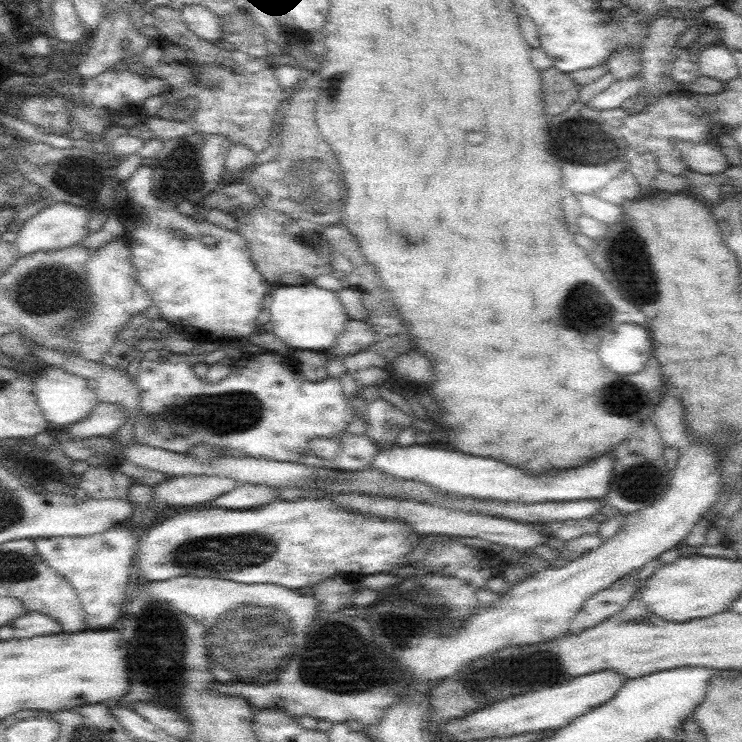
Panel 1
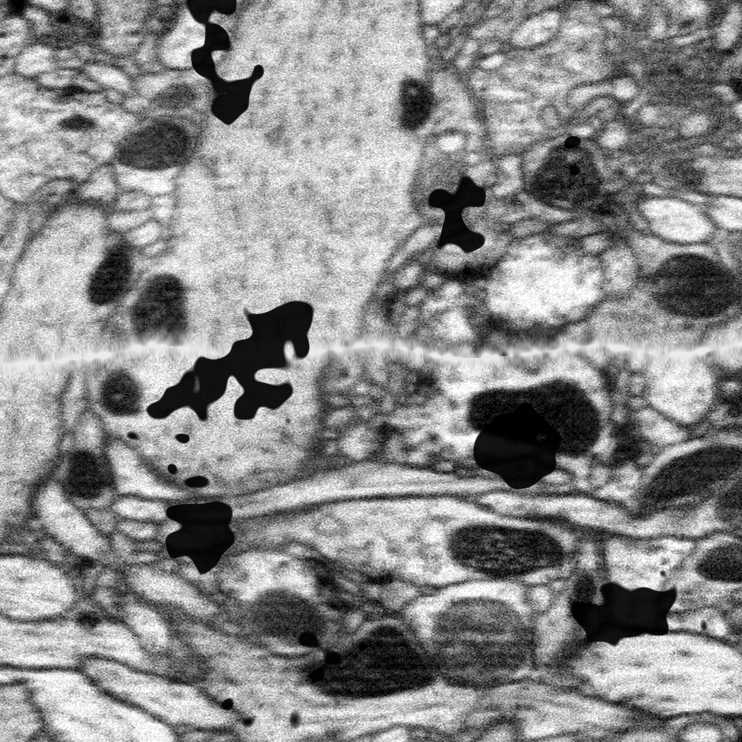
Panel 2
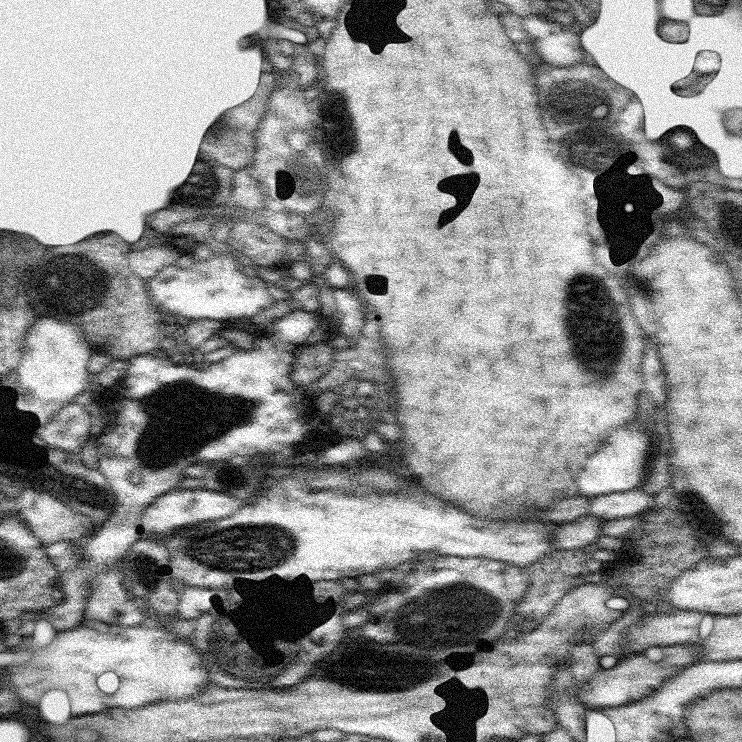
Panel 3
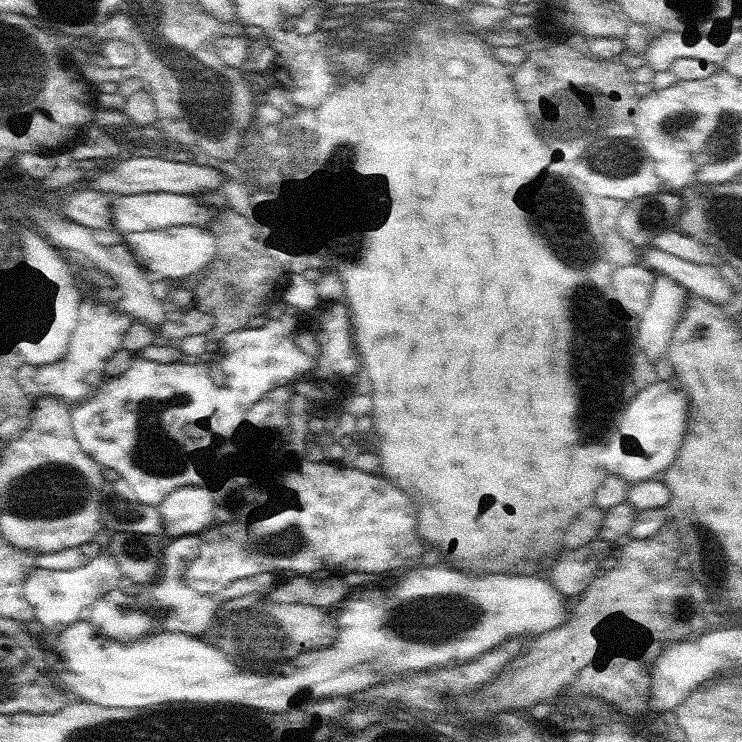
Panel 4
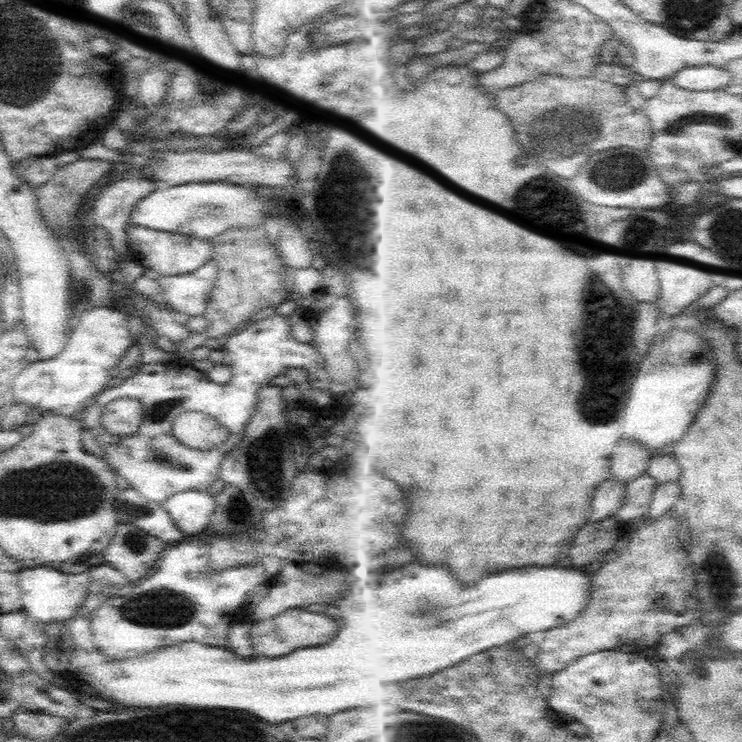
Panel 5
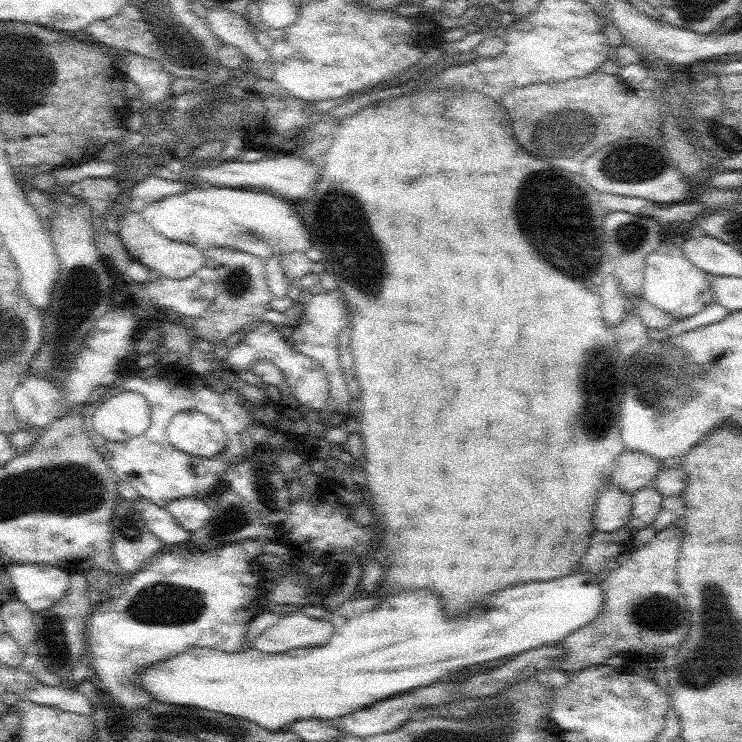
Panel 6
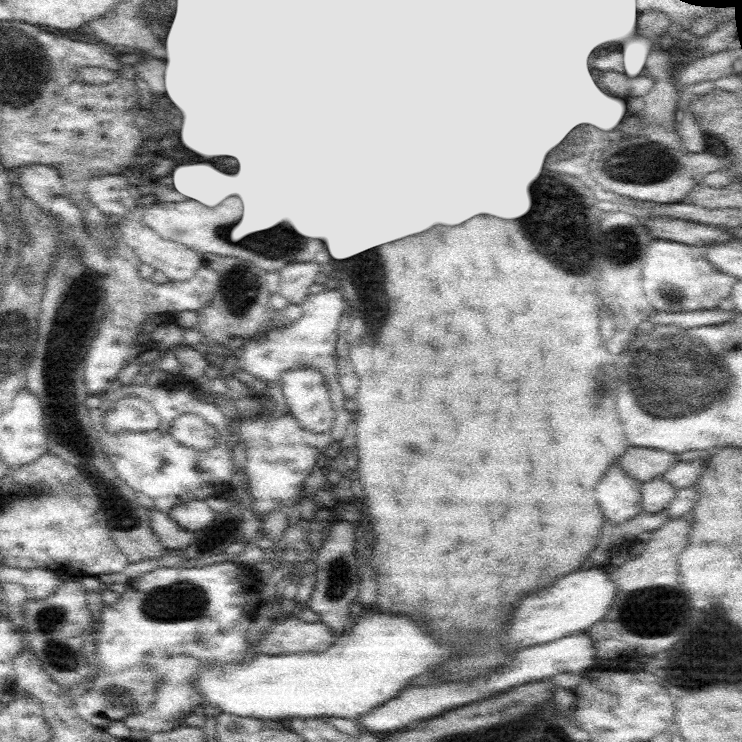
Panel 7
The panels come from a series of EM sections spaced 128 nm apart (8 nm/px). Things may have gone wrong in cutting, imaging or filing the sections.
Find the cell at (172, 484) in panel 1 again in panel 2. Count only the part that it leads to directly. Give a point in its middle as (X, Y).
(371, 479)

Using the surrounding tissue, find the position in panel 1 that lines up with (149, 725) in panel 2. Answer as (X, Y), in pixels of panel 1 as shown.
(584, 725)

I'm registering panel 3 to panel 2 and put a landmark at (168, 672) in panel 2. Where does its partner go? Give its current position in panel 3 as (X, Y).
(565, 672)

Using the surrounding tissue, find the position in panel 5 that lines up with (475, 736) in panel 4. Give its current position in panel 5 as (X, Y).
(476, 727)

